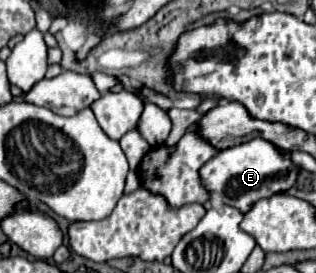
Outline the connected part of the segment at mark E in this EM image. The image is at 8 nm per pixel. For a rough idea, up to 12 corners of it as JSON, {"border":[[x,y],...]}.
{"border":[[263,138],[199,170],[223,204],[247,212],[293,188],[297,168]]}

